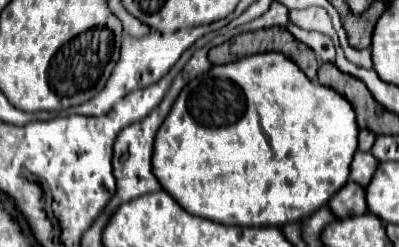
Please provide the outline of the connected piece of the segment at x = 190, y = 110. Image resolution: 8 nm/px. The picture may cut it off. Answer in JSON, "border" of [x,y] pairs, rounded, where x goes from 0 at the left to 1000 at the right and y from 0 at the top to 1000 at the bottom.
{"border":[[[659,211],[659,219],[604,235],[579,259],[534,267],[519,300],[494,308],[454,364],[424,470],[414,478],[414,494],[404,502],[404,518],[393,534],[388,615],[383,615],[383,704],[404,737],[409,769],[419,769],[474,866],[544,891],[554,907],[704,923],[724,899],[749,899],[749,891],[774,883],[784,858],[794,858],[805,834],[815,834],[830,810],[830,794],[840,794],[870,745],[875,704],[880,704],[880,656],[895,615],[895,583],[900,583],[900,518],[895,518],[895,486],[890,486],[890,445],[865,389],[855,389],[835,356],[779,332],[759,300],[759,283],[719,227],[709,227],[699,211]]]}

